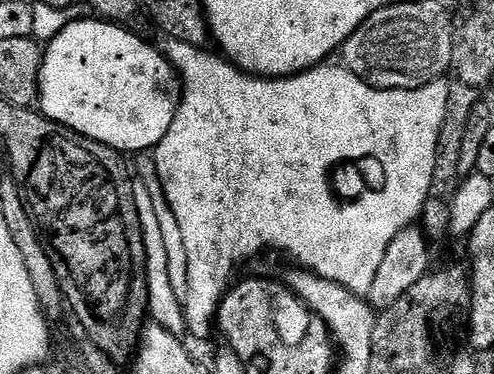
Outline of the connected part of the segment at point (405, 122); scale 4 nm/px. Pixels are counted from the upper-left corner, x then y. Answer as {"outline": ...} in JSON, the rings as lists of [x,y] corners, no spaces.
{"outline":[[[165,35],[159,38],[156,47],[173,65],[180,82],[180,100],[172,119],[172,127],[168,127],[168,135],[164,135],[164,139],[160,139],[160,143],[154,146],[152,156],[160,183],[163,184],[164,195],[176,215],[181,237],[184,238],[185,257],[188,259],[188,295],[182,300],[182,313],[186,316],[189,336],[194,336],[198,341],[209,339],[212,322],[218,314],[222,294],[228,288],[231,280],[229,277],[234,273],[234,265],[242,265],[245,261],[260,256],[265,249],[275,249],[276,252],[291,257],[298,264],[295,266],[299,270],[312,273],[315,277],[340,283],[348,291],[359,295],[369,294],[372,279],[376,277],[376,270],[380,267],[384,251],[388,251],[392,239],[396,239],[400,231],[411,228],[422,216],[422,208],[432,184],[432,171],[435,170],[436,143],[447,106],[448,81],[439,79],[419,89],[373,89],[338,63],[316,65],[303,73],[295,73],[292,77],[267,79],[243,73],[241,69],[230,64],[225,56],[217,52],[209,53],[209,48],[184,43]]]}

